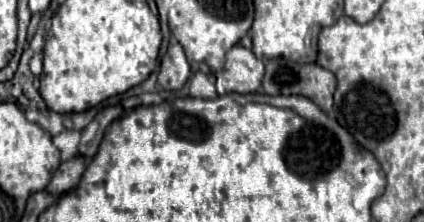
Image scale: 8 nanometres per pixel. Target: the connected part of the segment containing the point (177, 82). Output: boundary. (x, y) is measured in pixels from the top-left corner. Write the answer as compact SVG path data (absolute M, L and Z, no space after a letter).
M172 42L168 46L168 52L162 56L158 84L164 90L180 90L186 84L188 76L190 76L190 64L186 60L186 54L178 42Z

